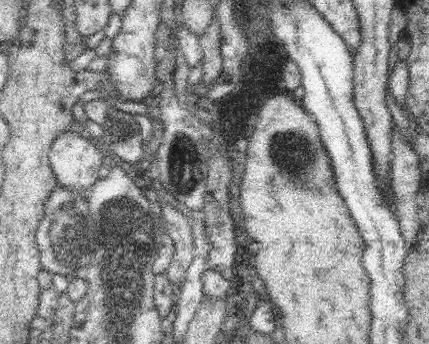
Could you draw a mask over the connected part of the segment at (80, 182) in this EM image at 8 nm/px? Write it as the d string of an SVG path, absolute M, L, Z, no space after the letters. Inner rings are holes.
M75 126L51 142L49 166L59 186L87 198L89 188L99 180L97 172L99 166L103 166L103 154L95 148L95 142Z

